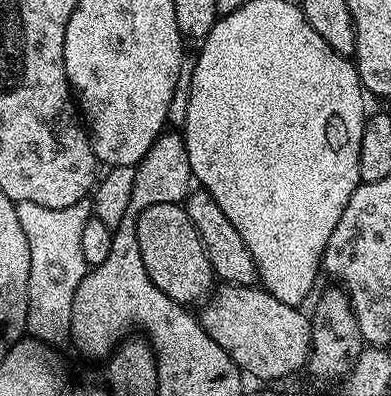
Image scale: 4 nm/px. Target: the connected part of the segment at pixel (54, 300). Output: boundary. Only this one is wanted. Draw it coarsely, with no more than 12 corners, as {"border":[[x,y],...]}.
{"border":[[92,200],[16,202],[31,247],[26,330],[70,336]]}

